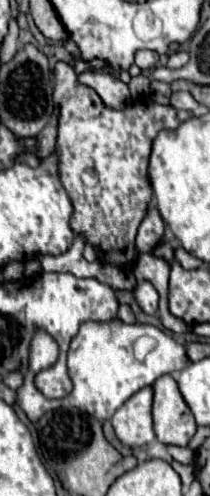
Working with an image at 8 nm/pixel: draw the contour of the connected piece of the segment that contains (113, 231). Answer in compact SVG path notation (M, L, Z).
M56 63L54 79L54 105L60 111L56 137L58 177L74 207L74 213L70 217L70 229L76 235L82 235L90 245L94 245L96 255L102 263L110 263L118 269L130 269L138 257L134 245L136 231L152 205L152 187L148 181L148 157L152 141L158 131L176 129L182 121L194 117L194 113L174 109L172 105L158 105L150 95L134 99L122 109L110 109L92 87L86 87L78 81L78 73L68 63Z

